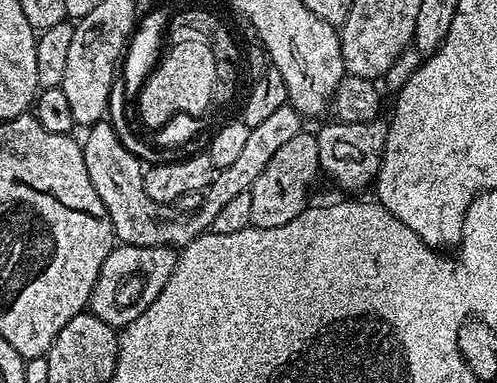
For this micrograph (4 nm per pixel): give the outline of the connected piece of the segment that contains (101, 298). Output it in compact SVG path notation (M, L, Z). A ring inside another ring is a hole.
M117 245L106 258L102 272L98 274L90 312L98 316L98 320L117 328L138 320L138 316L142 316L142 312L146 312L146 308L150 308L154 300L158 300L162 288L166 288L176 267L177 257L177 251L171 246Z

